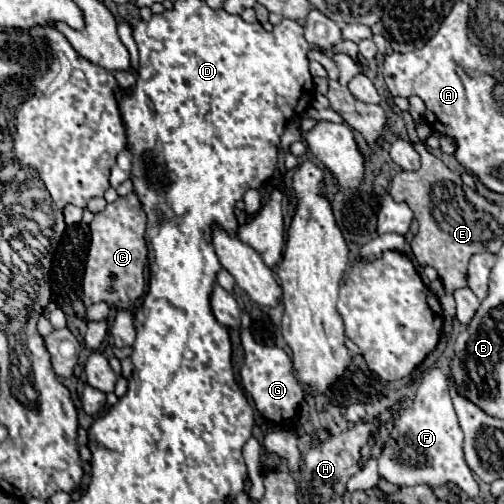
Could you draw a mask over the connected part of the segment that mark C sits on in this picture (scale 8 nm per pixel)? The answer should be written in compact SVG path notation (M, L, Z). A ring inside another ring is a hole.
M136 193L118 197L114 203L108 203L104 211L96 213L92 223L92 243L84 273L84 305L90 307L98 301L108 301L110 305L128 307L144 295L144 263L148 257L148 245L144 239L146 233L146 213Z

